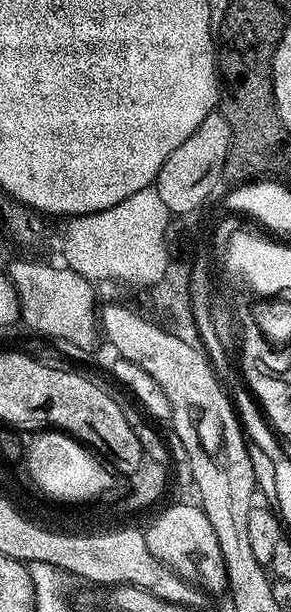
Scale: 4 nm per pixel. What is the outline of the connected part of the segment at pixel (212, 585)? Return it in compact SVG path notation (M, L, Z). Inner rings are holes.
M181 502L178 506L169 506L149 527L144 527L143 533L151 556L167 564L178 576L196 582L210 595L226 589L225 564L219 552L219 540L215 540L215 528L211 528L211 520L207 520L200 505L188 506Z

